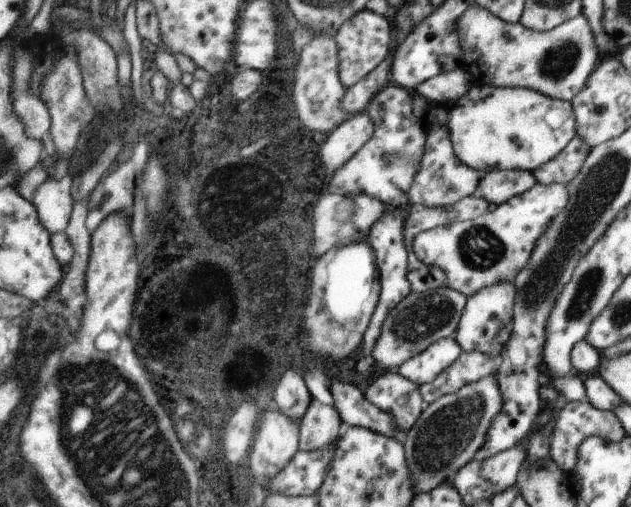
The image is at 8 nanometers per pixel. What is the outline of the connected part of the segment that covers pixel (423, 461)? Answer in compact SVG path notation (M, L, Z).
M495 373L487 375L485 379L479 379L477 383L461 387L453 395L443 395L435 403L425 405L421 417L417 419L417 425L413 425L401 439L405 447L407 467L415 483L413 491L433 491L447 481L447 475L451 471L465 467L473 459L475 451L479 451L485 443L485 435L493 419L501 413L501 407L503 395L499 391Z

